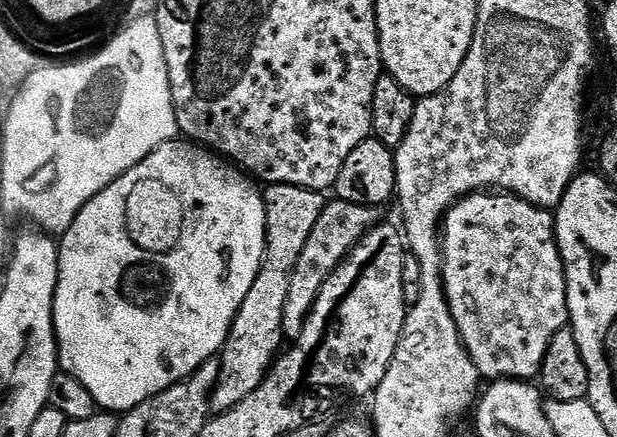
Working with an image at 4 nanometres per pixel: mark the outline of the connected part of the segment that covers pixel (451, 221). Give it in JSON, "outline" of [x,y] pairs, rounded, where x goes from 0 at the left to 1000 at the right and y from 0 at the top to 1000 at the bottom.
{"outline":[[[786,437],[749,451],[742,465],[731,471],[720,510],[715,515],[713,556],[720,588],[716,597],[716,645],[723,657],[723,686],[729,693],[729,707],[749,767],[749,787],[754,789],[755,805],[760,808],[768,824],[768,833],[775,840],[776,863],[788,867],[789,860],[789,872],[864,872],[877,854],[878,833],[888,810],[888,796],[895,792],[895,778],[901,773],[901,764],[919,757],[924,737],[924,709],[921,664],[917,661],[917,602],[912,600],[911,581],[904,570],[898,497],[900,487],[893,478],[872,476],[853,458],[844,458],[841,449],[796,444],[793,437]]]}

